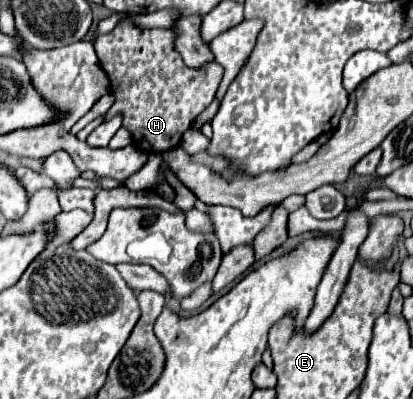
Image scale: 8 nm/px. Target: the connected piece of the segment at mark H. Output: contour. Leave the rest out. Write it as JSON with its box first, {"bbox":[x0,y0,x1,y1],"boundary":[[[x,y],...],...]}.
{"bbox":[96,22,224,154],"boundary":[[[122,22],[122,24],[120,24],[118,28],[114,28],[110,34],[98,38],[98,40],[96,40],[96,54],[98,54],[98,60],[100,60],[102,70],[106,72],[108,80],[110,80],[110,94],[114,96],[114,104],[112,104],[112,108],[104,114],[104,120],[110,120],[112,116],[122,114],[122,126],[132,134],[134,144],[146,152],[162,154],[162,152],[180,146],[182,134],[192,126],[194,118],[196,118],[202,110],[206,110],[206,108],[212,104],[214,94],[216,94],[216,88],[218,88],[218,84],[220,84],[220,80],[222,80],[222,74],[224,74],[224,68],[222,68],[220,64],[216,64],[216,62],[208,62],[208,64],[202,66],[202,68],[188,68],[188,66],[182,62],[182,58],[178,56],[178,52],[174,52],[174,44],[170,44],[170,32],[168,32],[168,30],[164,30],[164,28],[152,28],[152,30],[148,30],[148,28],[138,28],[138,26],[134,26],[132,22]]]}

